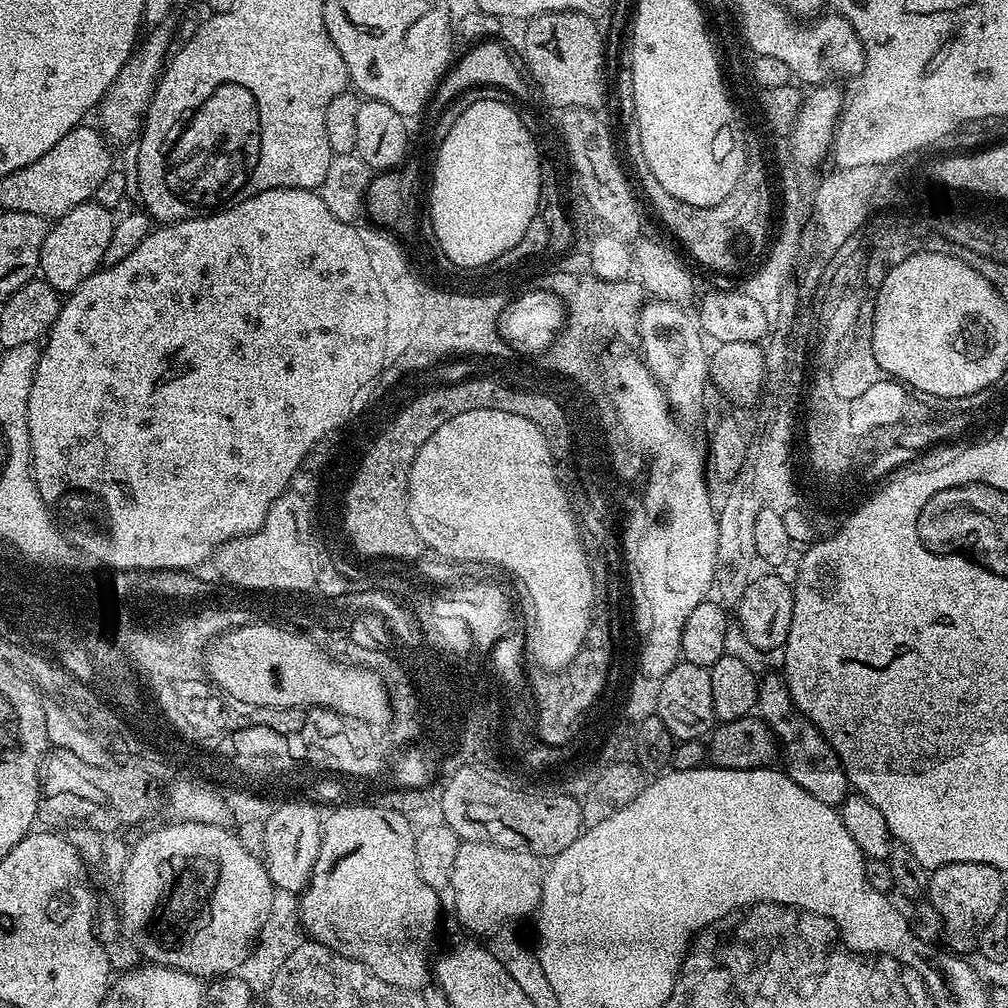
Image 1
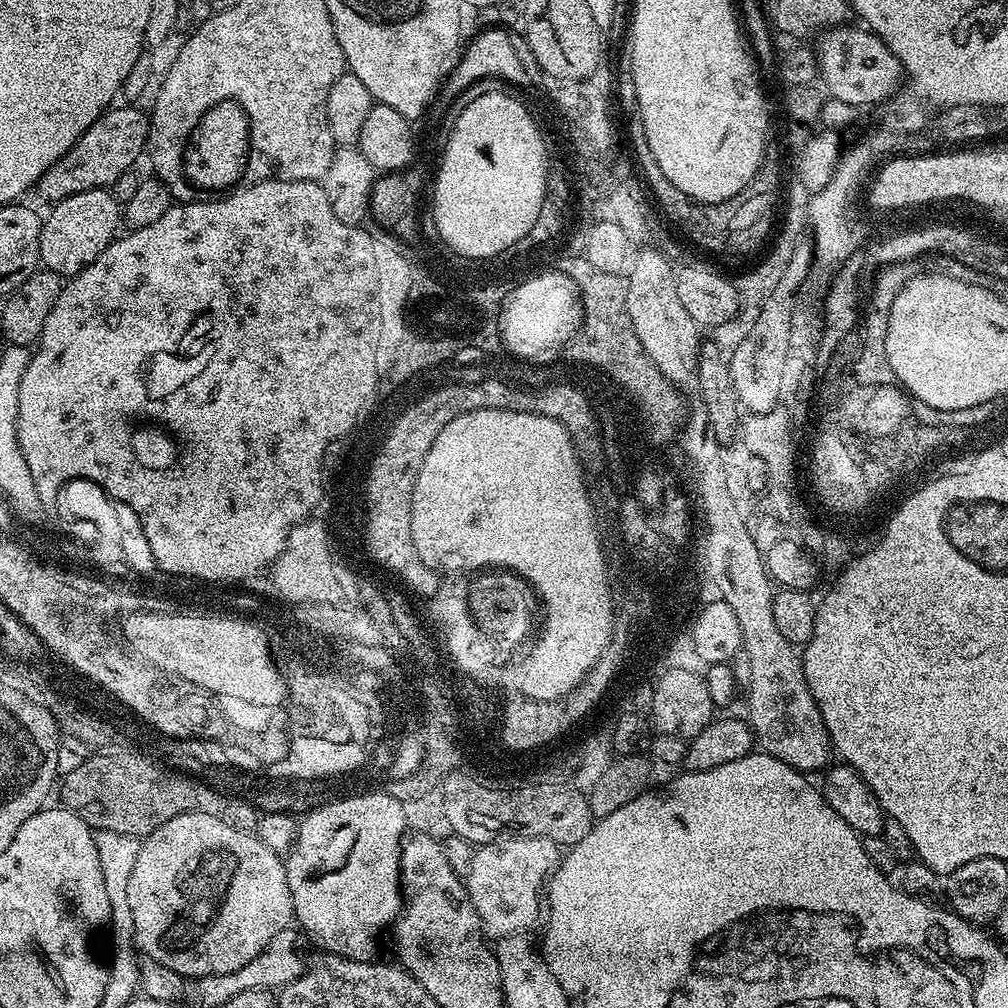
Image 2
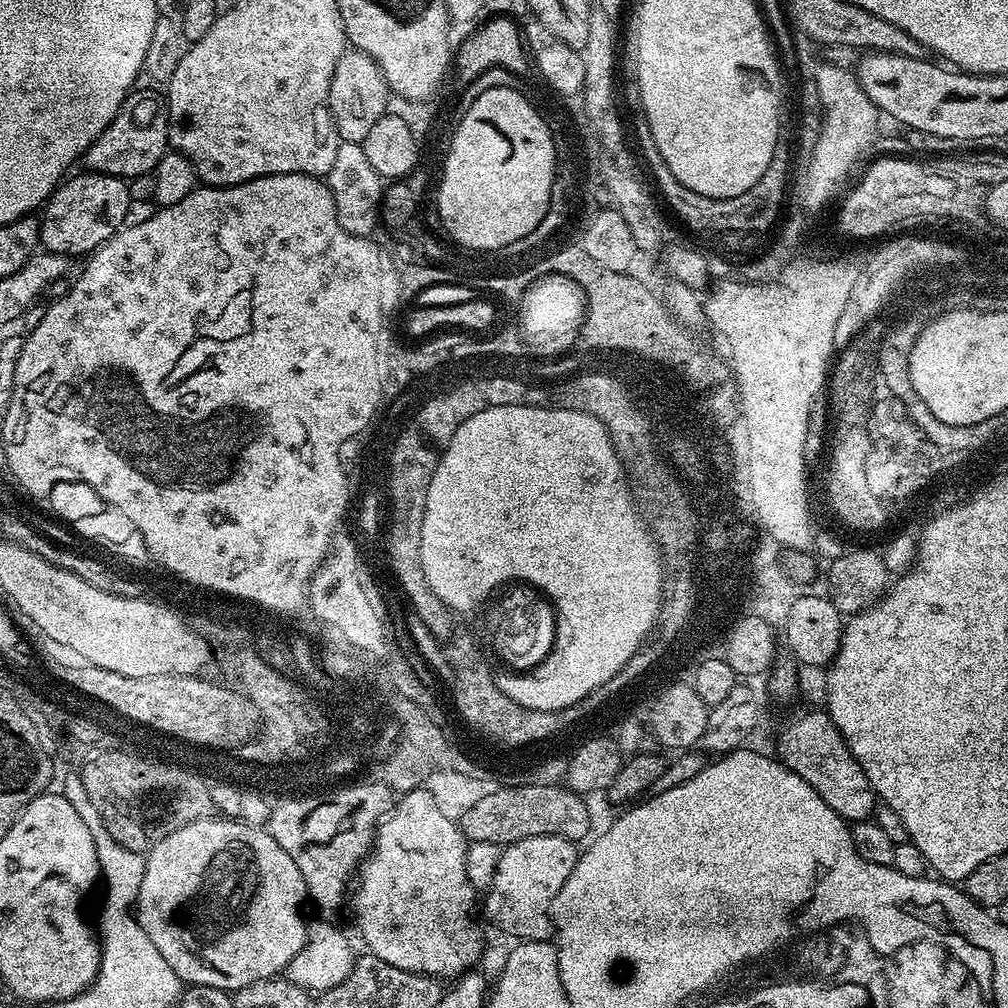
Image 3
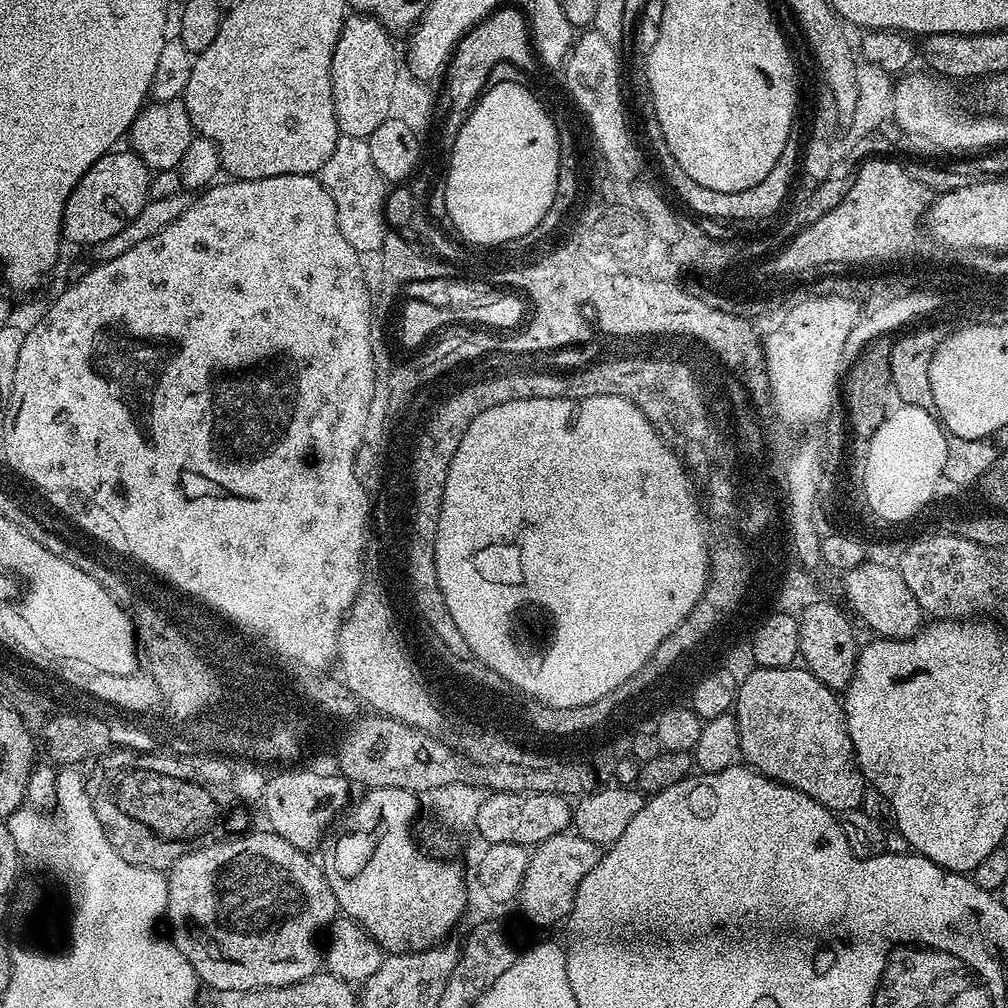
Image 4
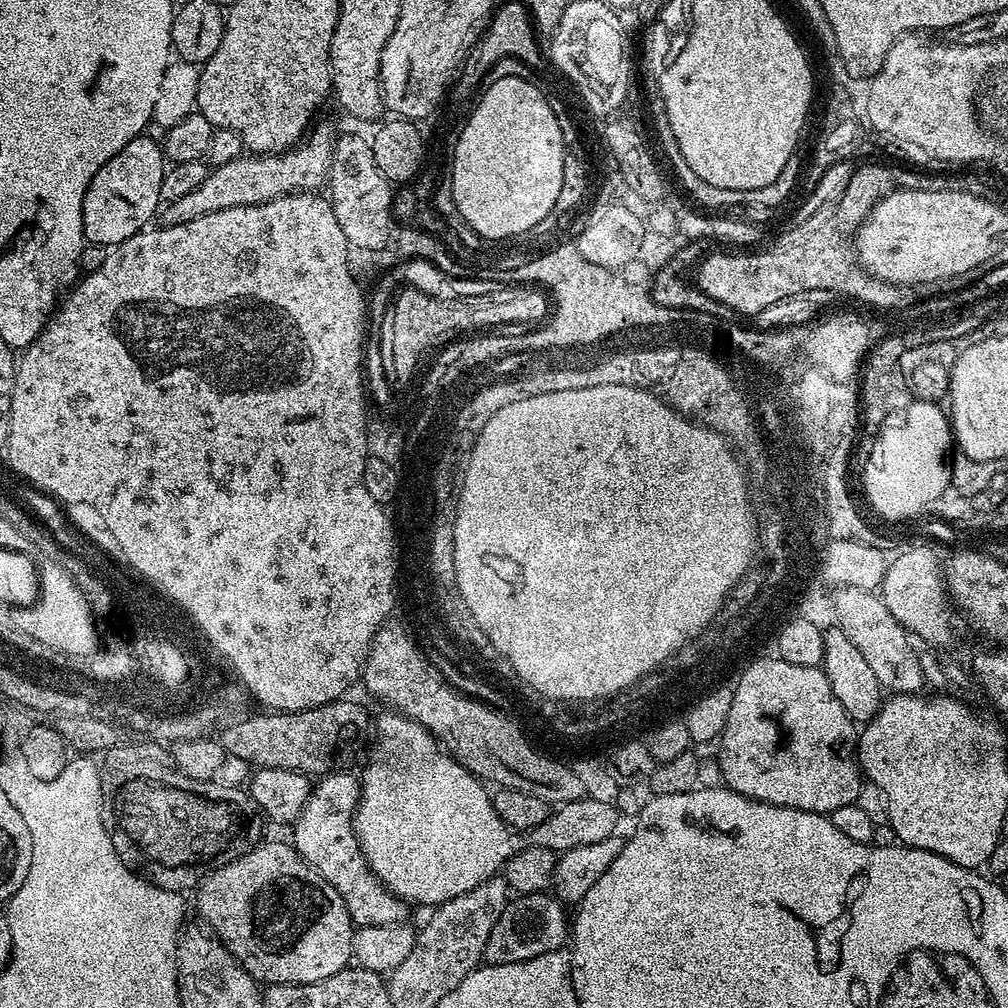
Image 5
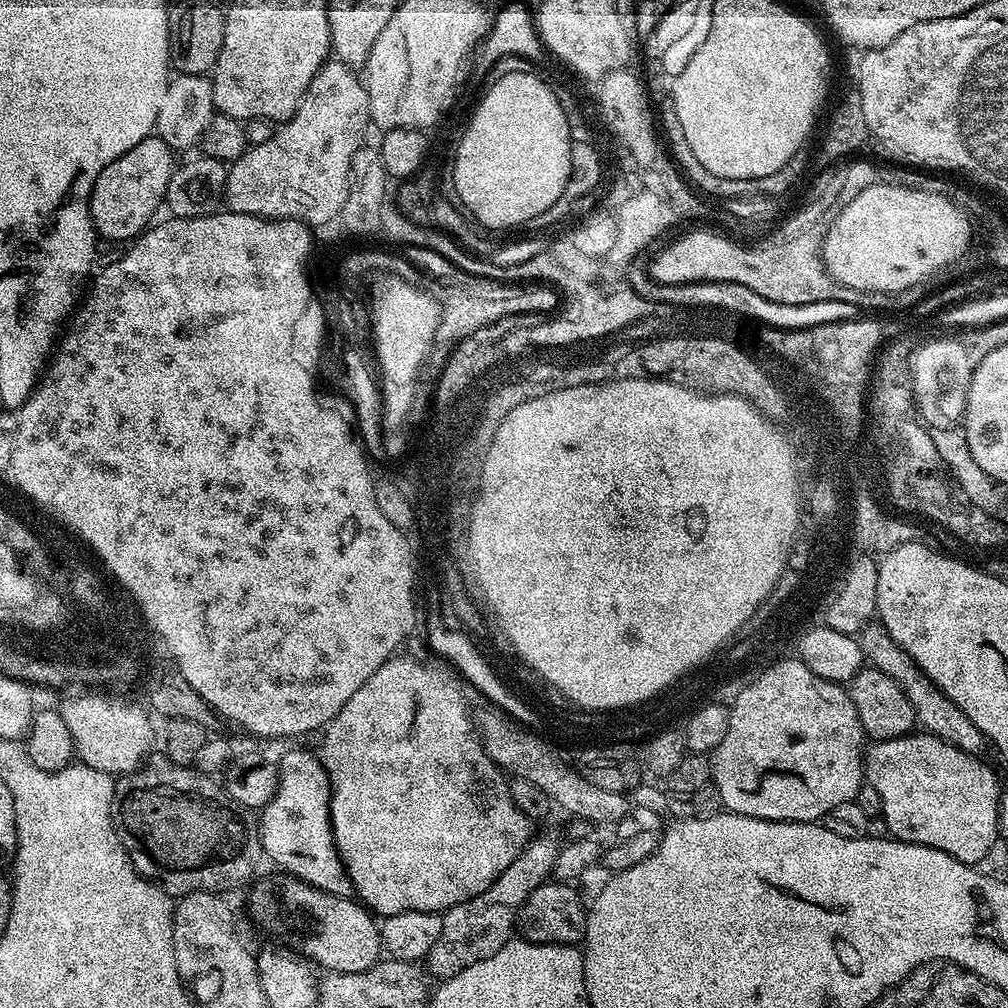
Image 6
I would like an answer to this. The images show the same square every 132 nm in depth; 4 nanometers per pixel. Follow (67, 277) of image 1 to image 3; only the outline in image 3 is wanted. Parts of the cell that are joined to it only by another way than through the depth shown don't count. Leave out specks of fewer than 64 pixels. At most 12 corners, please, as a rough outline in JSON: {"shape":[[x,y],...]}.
{"shape":[[84,170],[42,208],[40,244],[87,257],[129,219],[127,180]]}

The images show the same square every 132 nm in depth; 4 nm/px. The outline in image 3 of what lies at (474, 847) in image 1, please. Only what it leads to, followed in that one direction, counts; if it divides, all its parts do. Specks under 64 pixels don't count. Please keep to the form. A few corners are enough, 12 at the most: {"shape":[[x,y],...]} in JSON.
{"shape":[[522,838],[500,853],[482,912],[508,936],[548,940],[578,848]]}

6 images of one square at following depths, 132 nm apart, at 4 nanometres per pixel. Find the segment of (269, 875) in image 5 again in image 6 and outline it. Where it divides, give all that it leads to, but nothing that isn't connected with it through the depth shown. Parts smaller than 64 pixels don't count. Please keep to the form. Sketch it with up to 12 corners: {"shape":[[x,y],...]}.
{"shape":[[276,874],[252,920],[332,974],[381,959],[363,904]]}

